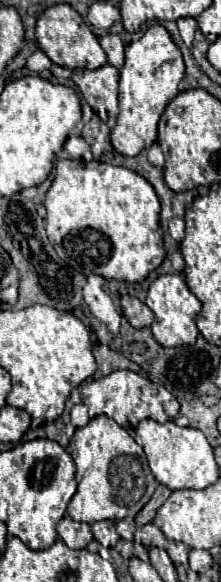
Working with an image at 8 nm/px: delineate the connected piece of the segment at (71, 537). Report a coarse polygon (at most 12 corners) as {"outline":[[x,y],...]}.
{"outline":[[69,516],[57,534],[69,548],[85,548],[93,540],[91,526]]}

